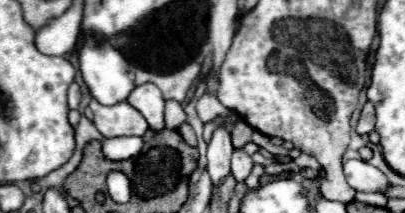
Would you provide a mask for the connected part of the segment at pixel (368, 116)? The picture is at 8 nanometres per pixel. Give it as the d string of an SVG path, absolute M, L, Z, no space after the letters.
M367 102L363 106L363 112L361 112L361 118L357 124L357 132L363 136L363 134L369 134L373 128L375 128L375 106L371 102Z

